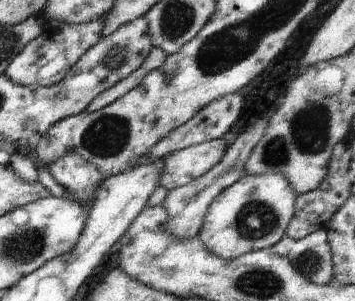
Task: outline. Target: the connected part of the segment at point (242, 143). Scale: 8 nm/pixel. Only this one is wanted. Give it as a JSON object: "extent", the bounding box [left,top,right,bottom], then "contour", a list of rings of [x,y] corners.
{"extent":[162,116,272,240],"contour":[[[272,116],[265,117],[261,121],[257,121],[255,125],[251,125],[249,129],[245,129],[237,140],[228,147],[225,156],[218,165],[215,165],[208,173],[202,177],[191,181],[185,186],[178,186],[167,192],[167,197],[162,203],[162,207],[168,216],[166,224],[166,233],[175,240],[193,240],[197,239],[201,232],[208,208],[211,203],[226,189],[231,187],[242,179],[246,162],[249,160],[255,145],[263,138],[266,131],[268,120]]]}

